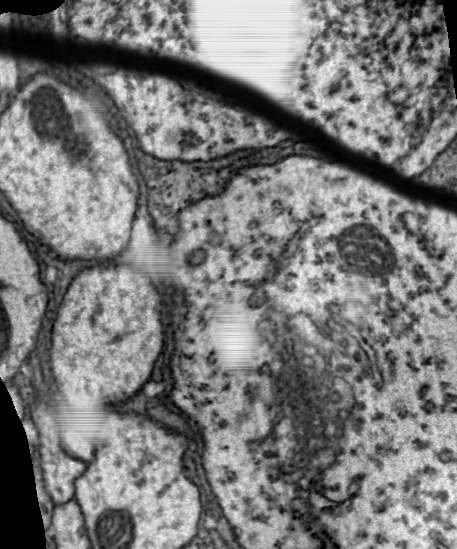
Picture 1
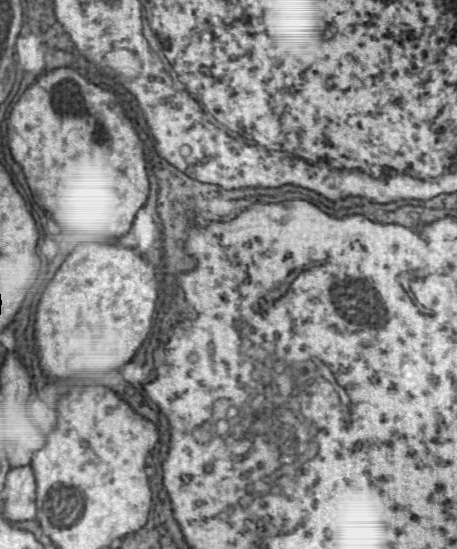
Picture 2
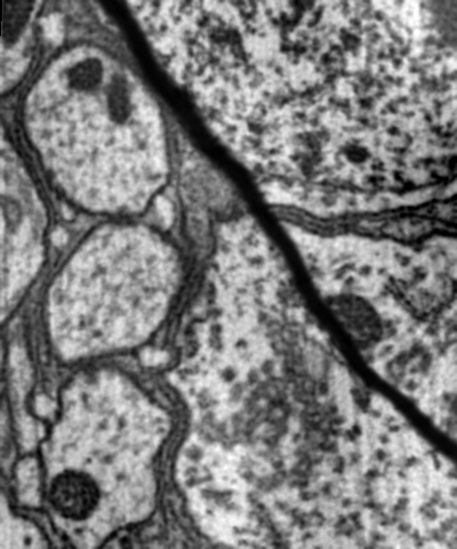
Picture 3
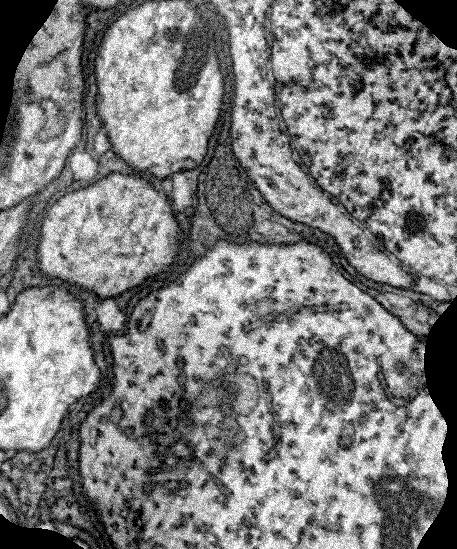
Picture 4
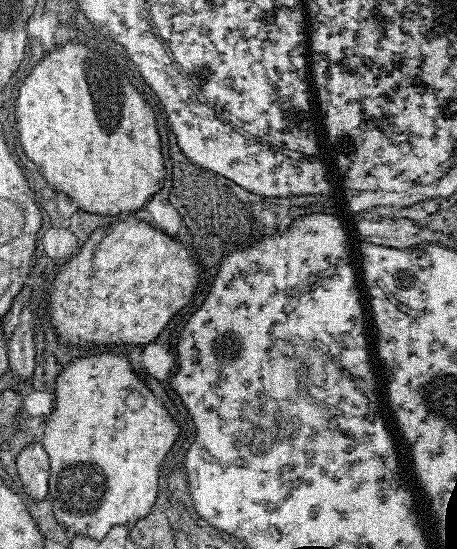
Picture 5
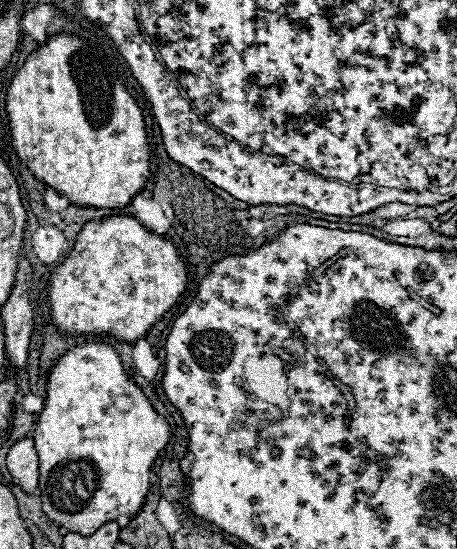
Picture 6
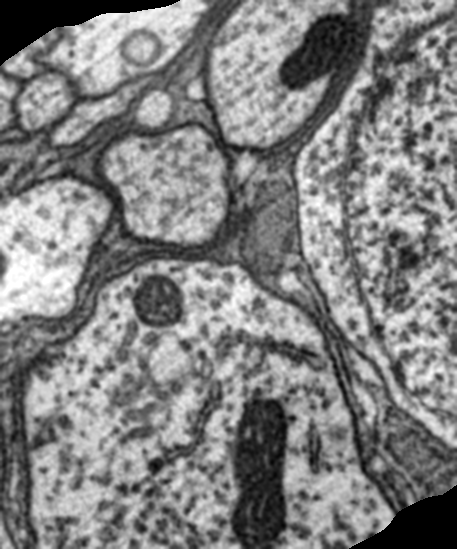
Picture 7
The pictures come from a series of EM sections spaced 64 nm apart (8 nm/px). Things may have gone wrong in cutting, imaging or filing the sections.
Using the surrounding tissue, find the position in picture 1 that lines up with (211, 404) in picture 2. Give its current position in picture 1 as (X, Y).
(242, 391)

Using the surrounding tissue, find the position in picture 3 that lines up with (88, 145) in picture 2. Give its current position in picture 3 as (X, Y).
(106, 129)

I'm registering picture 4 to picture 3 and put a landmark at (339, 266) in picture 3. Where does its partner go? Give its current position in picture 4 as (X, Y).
(347, 315)

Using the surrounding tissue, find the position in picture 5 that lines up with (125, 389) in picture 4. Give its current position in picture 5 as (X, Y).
(202, 422)

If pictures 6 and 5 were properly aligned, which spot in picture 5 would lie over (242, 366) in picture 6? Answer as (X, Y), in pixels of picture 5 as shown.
(254, 364)

